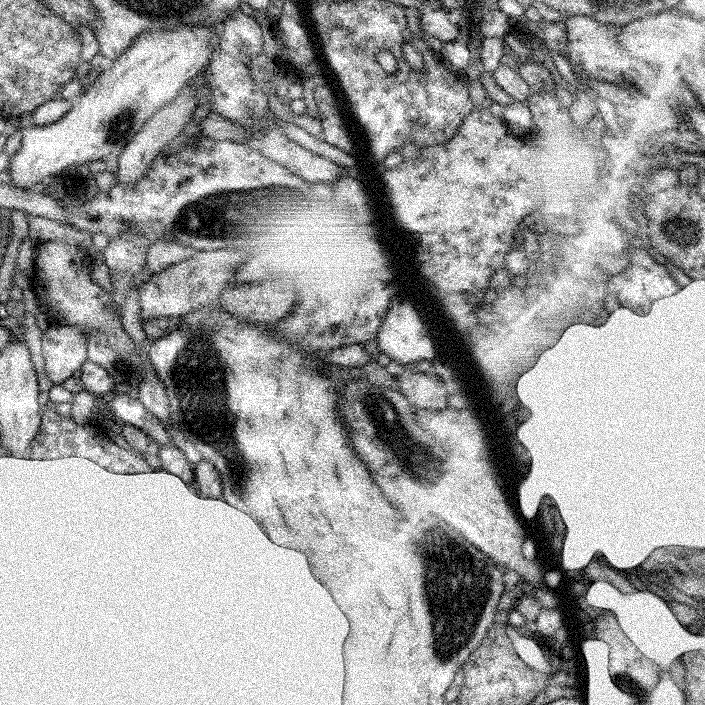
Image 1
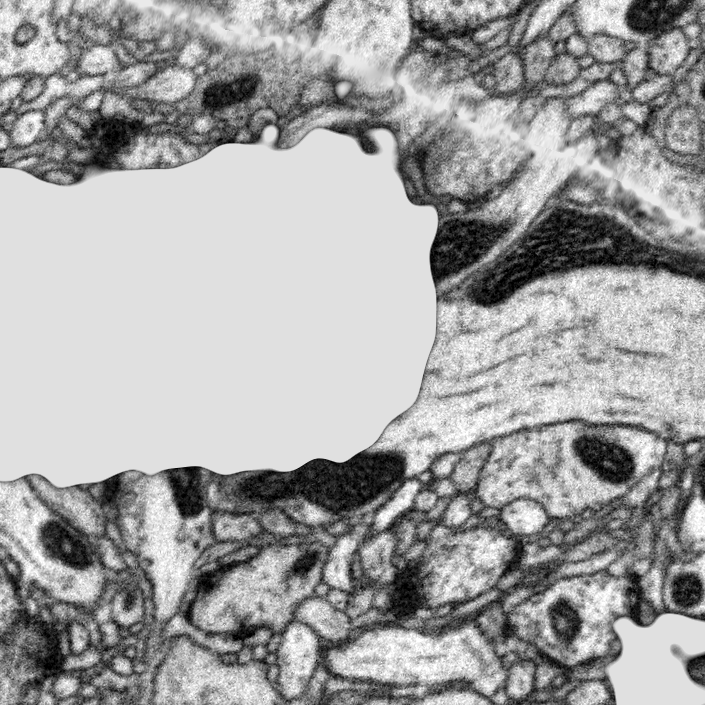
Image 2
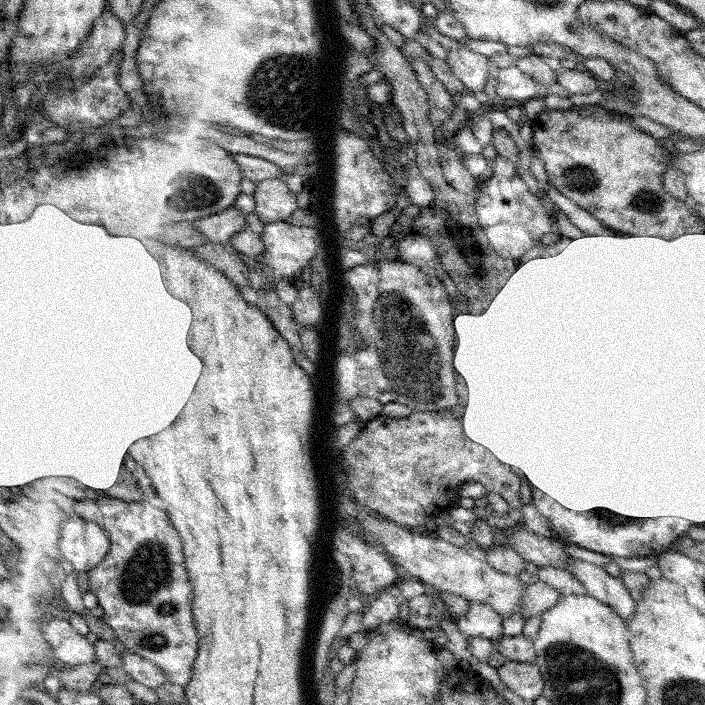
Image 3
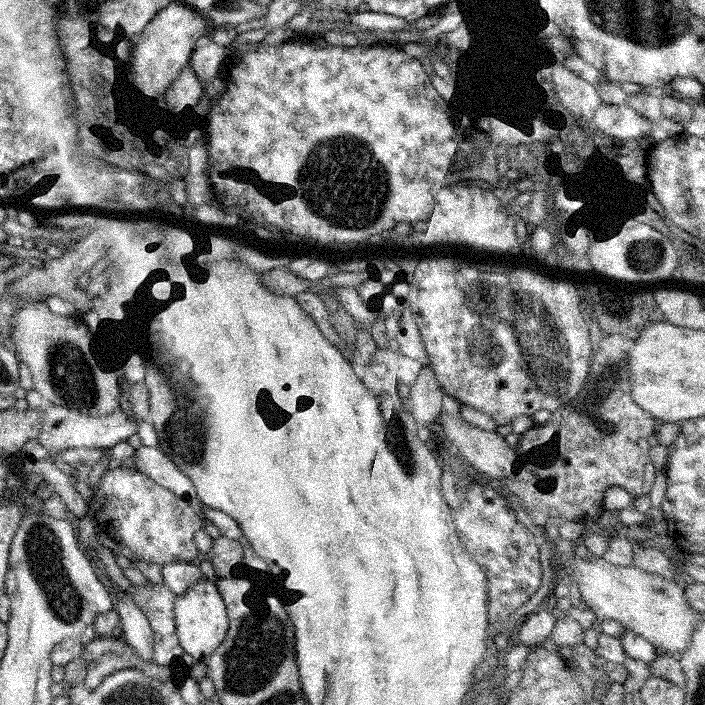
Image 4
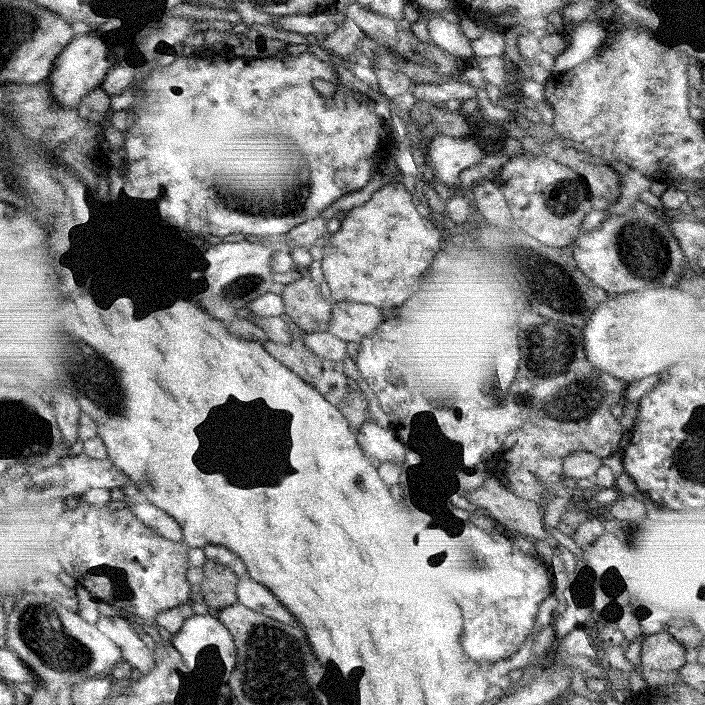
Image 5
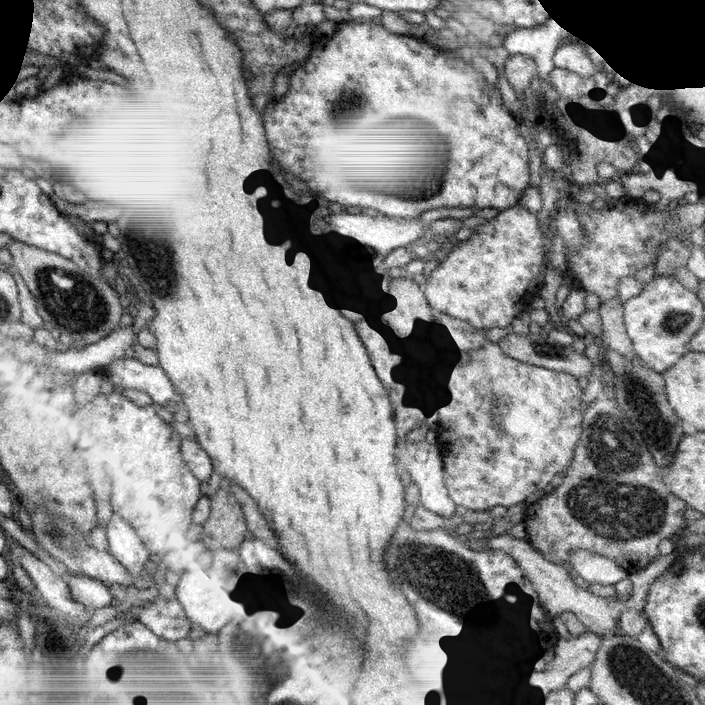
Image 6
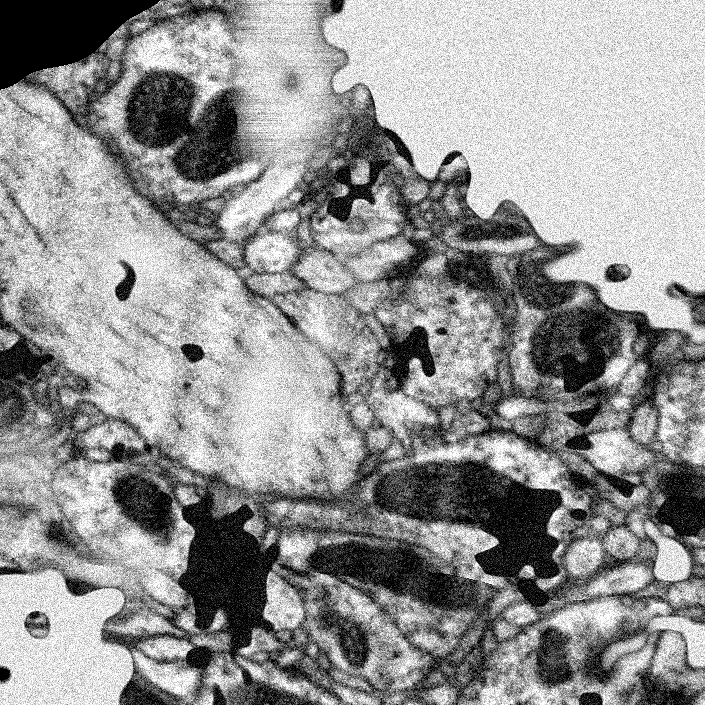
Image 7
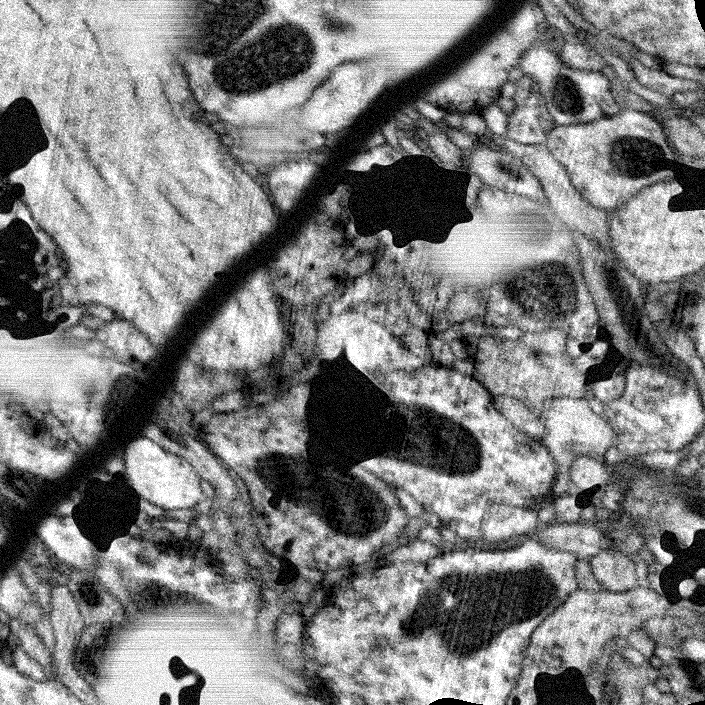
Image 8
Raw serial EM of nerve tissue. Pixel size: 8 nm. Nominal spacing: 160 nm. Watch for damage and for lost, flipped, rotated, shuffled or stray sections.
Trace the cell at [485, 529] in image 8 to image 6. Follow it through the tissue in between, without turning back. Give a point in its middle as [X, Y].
[577, 652]

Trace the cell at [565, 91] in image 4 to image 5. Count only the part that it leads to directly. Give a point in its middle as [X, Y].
[451, 37]

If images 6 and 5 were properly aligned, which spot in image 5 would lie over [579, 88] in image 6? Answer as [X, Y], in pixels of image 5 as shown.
[391, 13]

